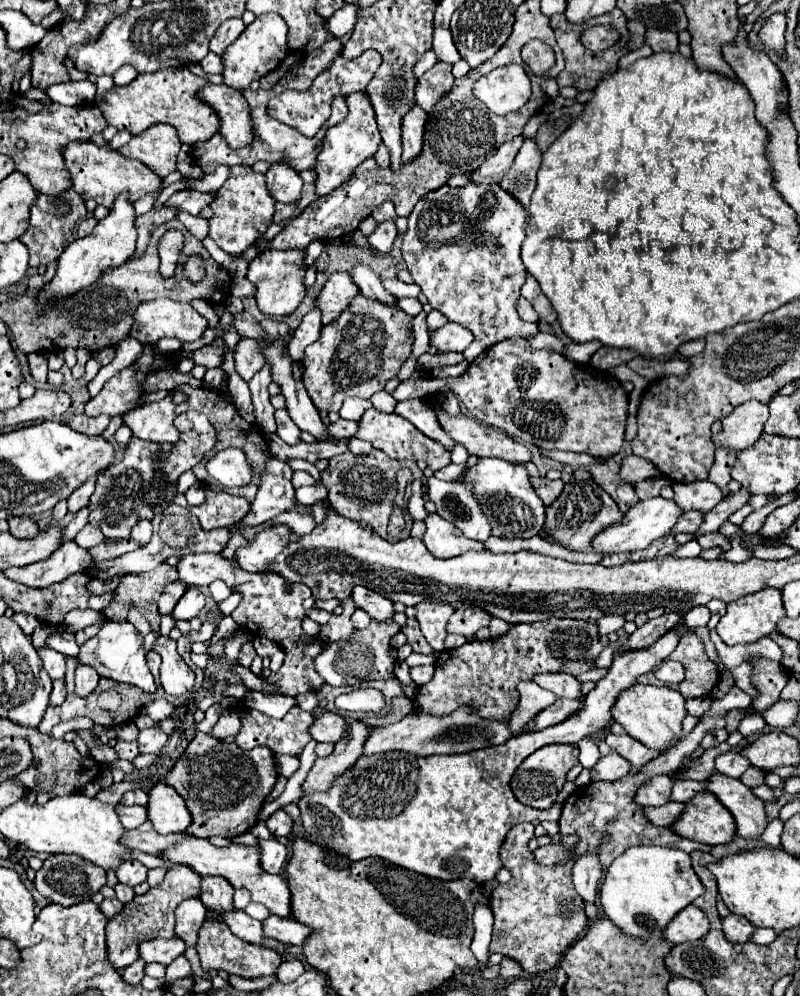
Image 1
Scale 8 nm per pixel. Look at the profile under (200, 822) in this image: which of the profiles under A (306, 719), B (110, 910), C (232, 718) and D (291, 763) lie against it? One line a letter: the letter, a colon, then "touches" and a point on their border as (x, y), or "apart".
A: touches (256, 747)
B: apart
C: touches (215, 736)
D: touches (276, 766)

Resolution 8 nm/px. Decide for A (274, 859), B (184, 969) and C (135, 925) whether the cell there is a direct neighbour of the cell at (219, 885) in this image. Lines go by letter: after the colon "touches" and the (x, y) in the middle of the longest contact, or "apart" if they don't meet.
A: apart
B: apart
C: touches (200, 886)

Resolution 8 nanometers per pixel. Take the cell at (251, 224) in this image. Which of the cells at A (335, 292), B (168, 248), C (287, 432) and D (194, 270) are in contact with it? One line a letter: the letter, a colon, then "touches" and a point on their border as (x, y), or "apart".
A: apart
B: apart
C: apart
D: apart

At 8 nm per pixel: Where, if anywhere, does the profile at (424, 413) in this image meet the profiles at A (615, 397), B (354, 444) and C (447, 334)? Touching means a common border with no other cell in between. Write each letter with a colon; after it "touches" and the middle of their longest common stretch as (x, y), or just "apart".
A: touches (411, 399)
B: apart
C: apart

